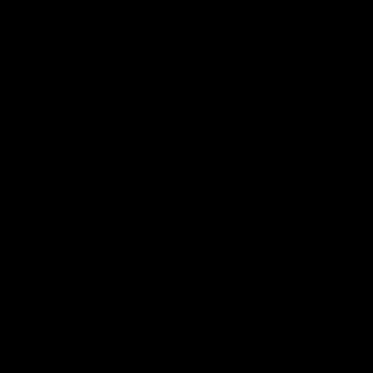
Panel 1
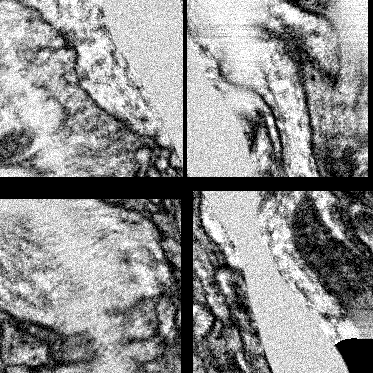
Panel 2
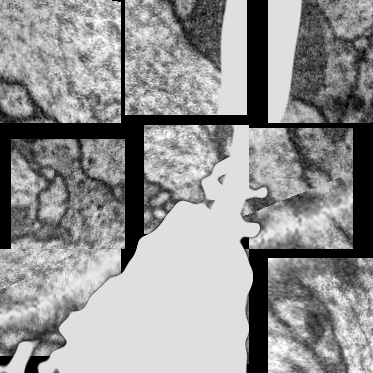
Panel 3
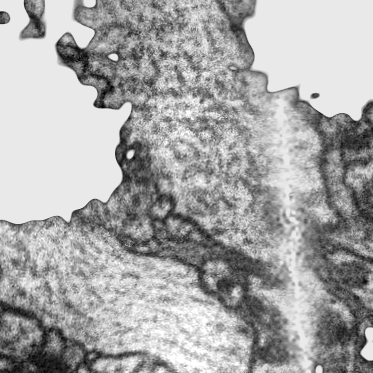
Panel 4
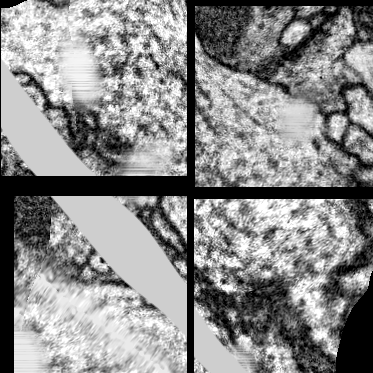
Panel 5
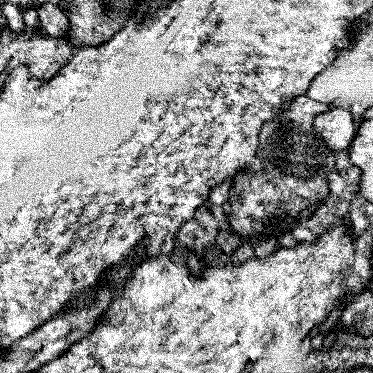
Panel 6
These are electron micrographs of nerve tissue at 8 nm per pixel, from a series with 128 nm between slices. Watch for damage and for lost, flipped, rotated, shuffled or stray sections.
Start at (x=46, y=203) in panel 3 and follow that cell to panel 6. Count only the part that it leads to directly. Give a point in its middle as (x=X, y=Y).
(x=334, y=127)

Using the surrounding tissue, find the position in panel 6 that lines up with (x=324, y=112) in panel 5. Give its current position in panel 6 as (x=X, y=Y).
(x=13, y=80)

